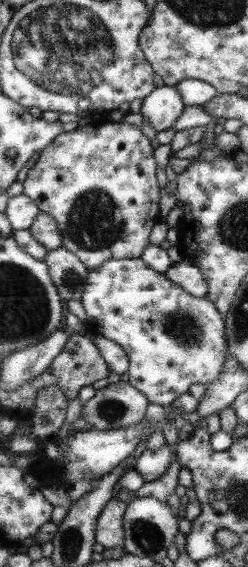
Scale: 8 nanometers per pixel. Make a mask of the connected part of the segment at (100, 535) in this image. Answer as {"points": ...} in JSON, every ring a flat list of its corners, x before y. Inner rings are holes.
{"points":[[114,498,109,501,97,523,97,543,105,549,125,547,125,515,128,503]]}

